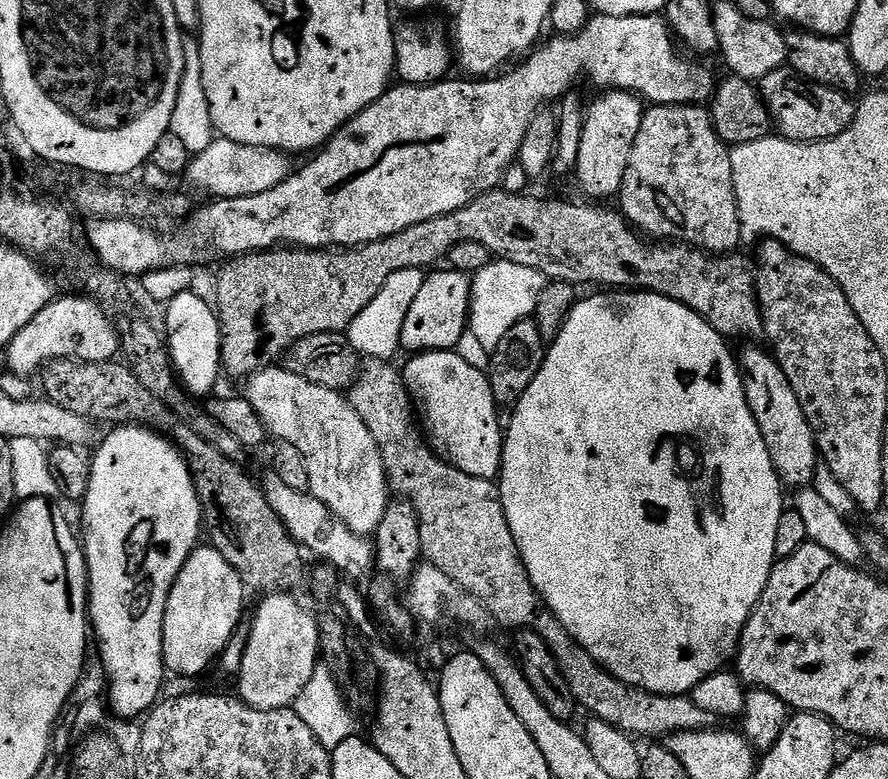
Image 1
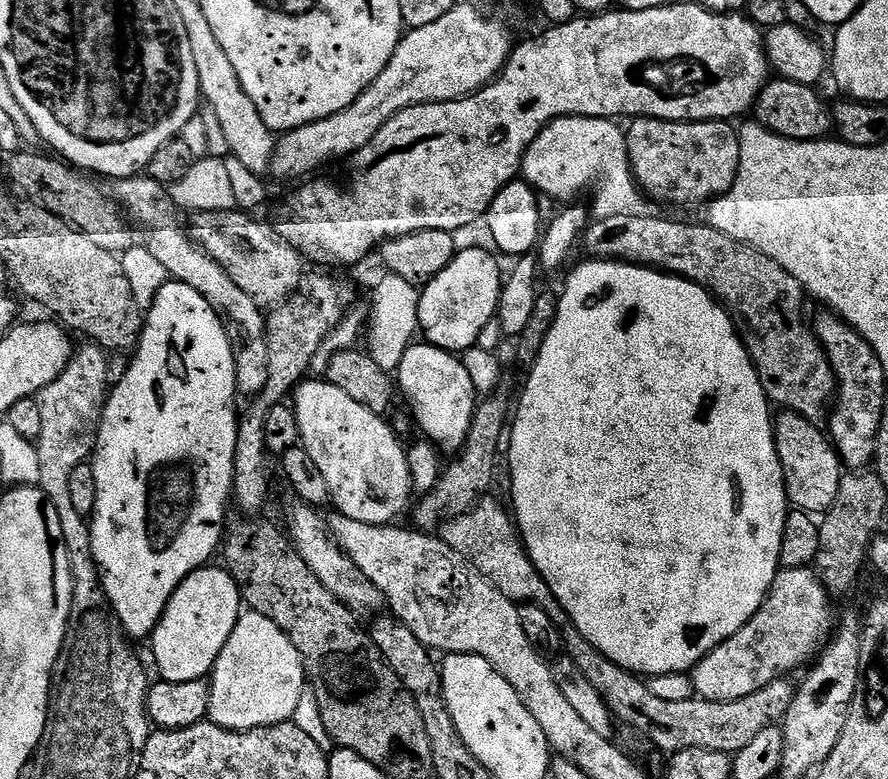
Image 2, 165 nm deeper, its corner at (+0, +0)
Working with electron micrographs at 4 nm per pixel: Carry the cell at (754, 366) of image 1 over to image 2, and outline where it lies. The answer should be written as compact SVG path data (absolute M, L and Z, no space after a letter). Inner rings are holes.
M781 411L775 417L776 449L784 471L788 503L793 509L809 514L827 514L838 498L842 461L831 439L819 423L802 418L796 412Z

